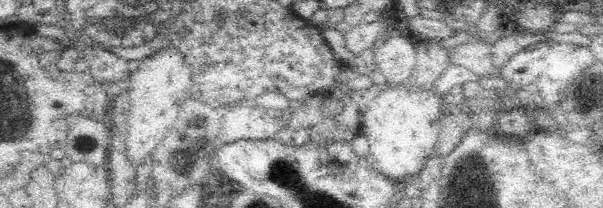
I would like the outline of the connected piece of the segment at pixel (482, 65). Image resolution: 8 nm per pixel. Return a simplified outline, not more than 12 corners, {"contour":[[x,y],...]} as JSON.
{"contour":[[493,44],[459,45],[453,62],[483,77],[494,70]]}

